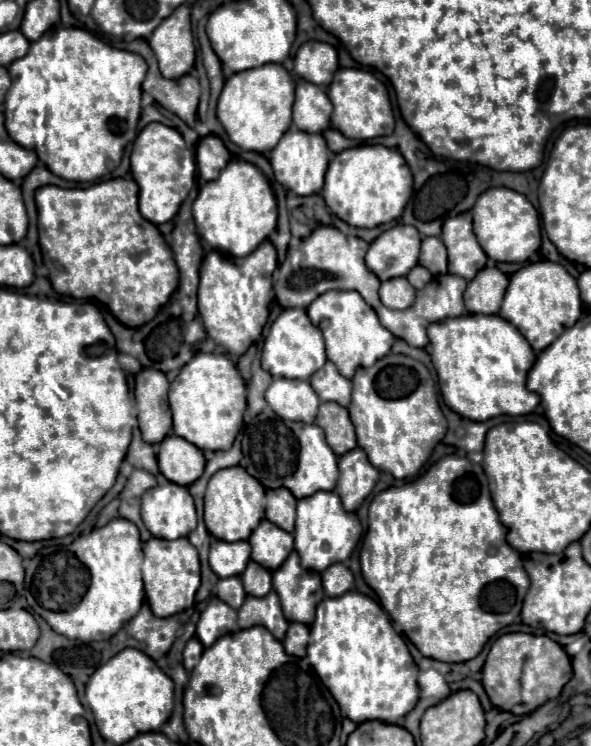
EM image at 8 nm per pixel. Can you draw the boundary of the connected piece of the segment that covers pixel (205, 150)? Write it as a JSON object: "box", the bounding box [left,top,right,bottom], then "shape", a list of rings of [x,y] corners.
{"box":[196,136,230,180],"shape":[[[204,136],[196,148],[196,166],[202,180],[214,180],[230,162],[230,152],[218,136]]]}

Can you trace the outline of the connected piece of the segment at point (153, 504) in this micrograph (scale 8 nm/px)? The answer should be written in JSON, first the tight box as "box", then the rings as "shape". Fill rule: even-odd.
{"box":[142,482,196,540],"shape":[[[168,482],[142,496],[142,522],[154,538],[178,540],[196,528],[196,508],[184,486]]]}

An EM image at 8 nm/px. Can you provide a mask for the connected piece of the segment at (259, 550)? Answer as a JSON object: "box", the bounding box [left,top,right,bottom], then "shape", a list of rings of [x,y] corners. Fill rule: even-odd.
{"box":[248,518,294,572],"shape":[[[266,518],[252,532],[248,542],[252,546],[252,560],[264,564],[264,568],[270,572],[280,568],[280,564],[294,550],[294,536],[282,528],[276,528],[276,524],[268,522]]]}

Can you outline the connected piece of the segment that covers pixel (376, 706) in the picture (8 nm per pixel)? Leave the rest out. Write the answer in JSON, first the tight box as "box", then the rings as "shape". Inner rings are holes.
{"box":[308,590,418,724],"shape":[[[350,590],[344,596],[324,598],[316,608],[316,620],[310,626],[310,644],[308,644],[308,660],[322,684],[336,696],[340,710],[354,724],[362,724],[368,720],[380,720],[384,724],[402,724],[404,716],[418,702],[418,666],[414,664],[406,642],[400,634],[394,632],[388,614],[370,600],[368,596]]]}

